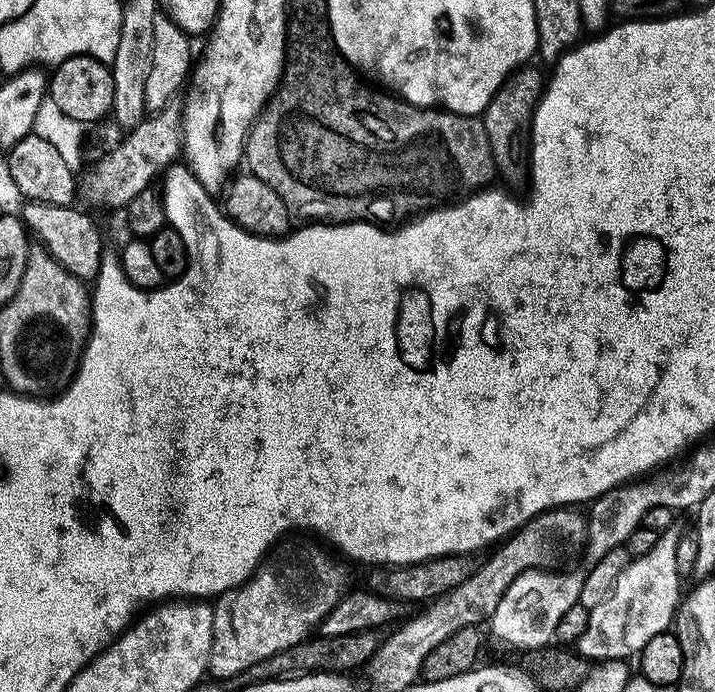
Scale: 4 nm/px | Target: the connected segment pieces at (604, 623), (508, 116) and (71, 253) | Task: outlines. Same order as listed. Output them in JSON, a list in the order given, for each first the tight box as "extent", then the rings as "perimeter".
[{"extent":[578,531,682,661],"perimeter":[[[679,531],[664,532],[660,537],[658,546],[654,546],[654,550],[650,550],[650,554],[633,559],[629,563],[628,568],[622,574],[622,578],[618,578],[618,586],[614,586],[610,598],[606,598],[606,602],[602,602],[602,606],[591,609],[589,626],[586,627],[586,632],[578,643],[579,655],[585,661],[631,661],[633,658],[639,657],[642,650],[646,650],[647,644],[653,638],[658,638],[658,634],[667,632],[673,627],[676,610],[679,608],[682,599],[682,591],[680,592],[682,577],[678,570],[678,542],[680,538],[681,533]]]},{"extent":[482,66,546,184],"perimeter":[[[526,66],[516,72],[500,88],[482,119],[485,124],[490,148],[495,159],[497,175],[510,184],[527,181],[530,172],[530,139],[533,114],[544,95],[546,76],[533,66]]]},{"extent":[22,202,106,282],"perimeter":[[[31,202],[23,206],[25,208],[24,212],[22,211],[22,219],[28,225],[29,233],[48,249],[48,254],[53,256],[67,272],[74,274],[74,278],[85,282],[95,281],[96,275],[100,273],[100,267],[104,264],[106,249],[104,249],[104,236],[100,233],[99,226],[87,216],[89,213],[79,212],[79,207],[76,206],[63,208]]]}]

